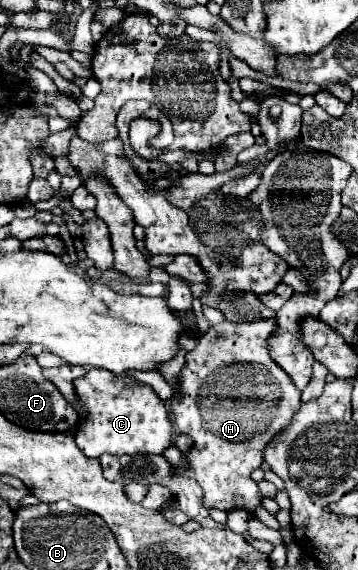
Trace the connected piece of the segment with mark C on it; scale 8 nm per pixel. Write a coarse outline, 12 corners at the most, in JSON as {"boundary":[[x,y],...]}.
{"boundary":[[89,368],[75,434],[89,458],[161,454],[165,402],[147,384]]}

